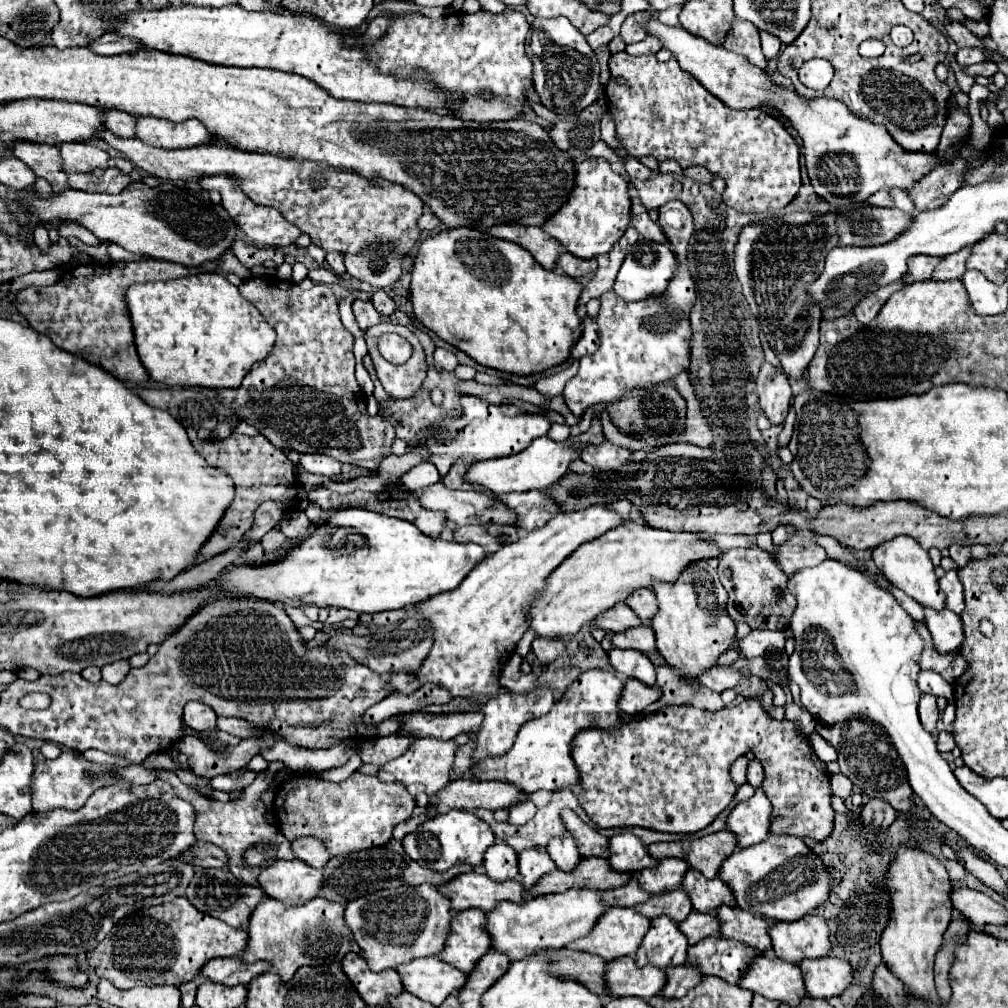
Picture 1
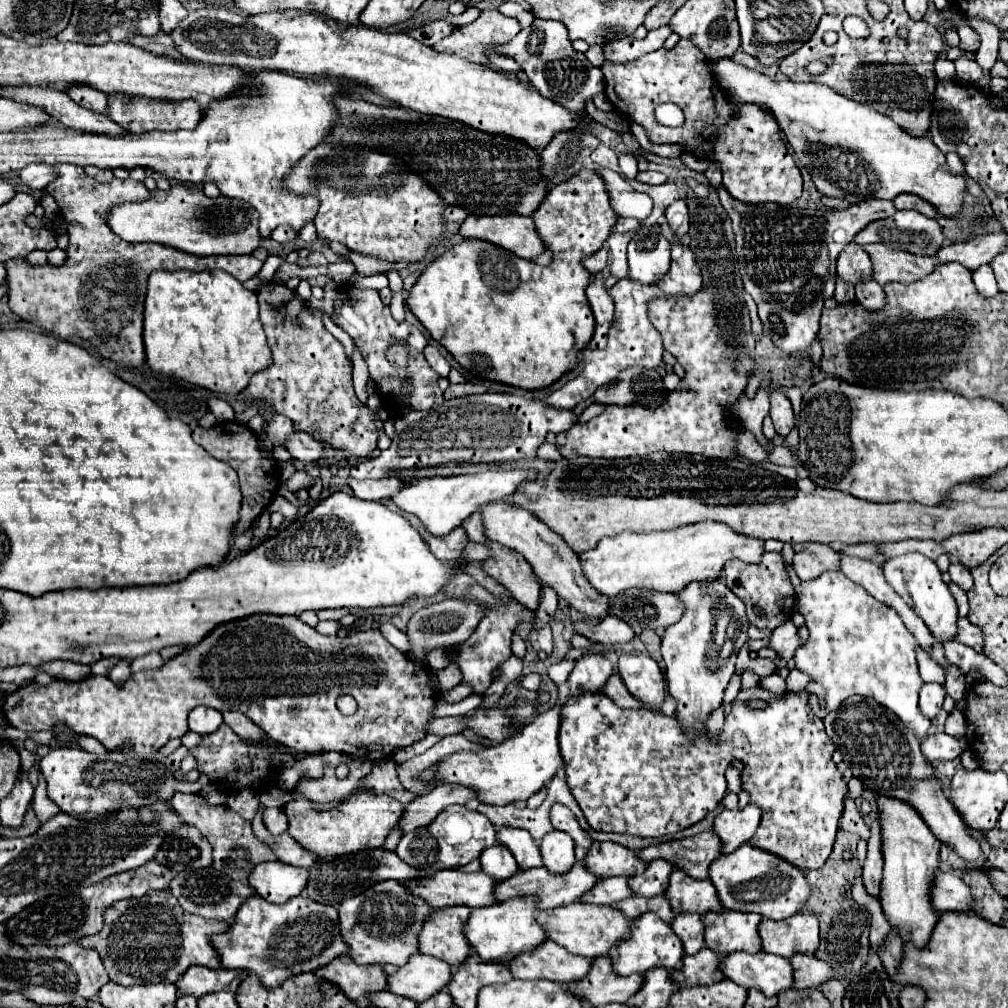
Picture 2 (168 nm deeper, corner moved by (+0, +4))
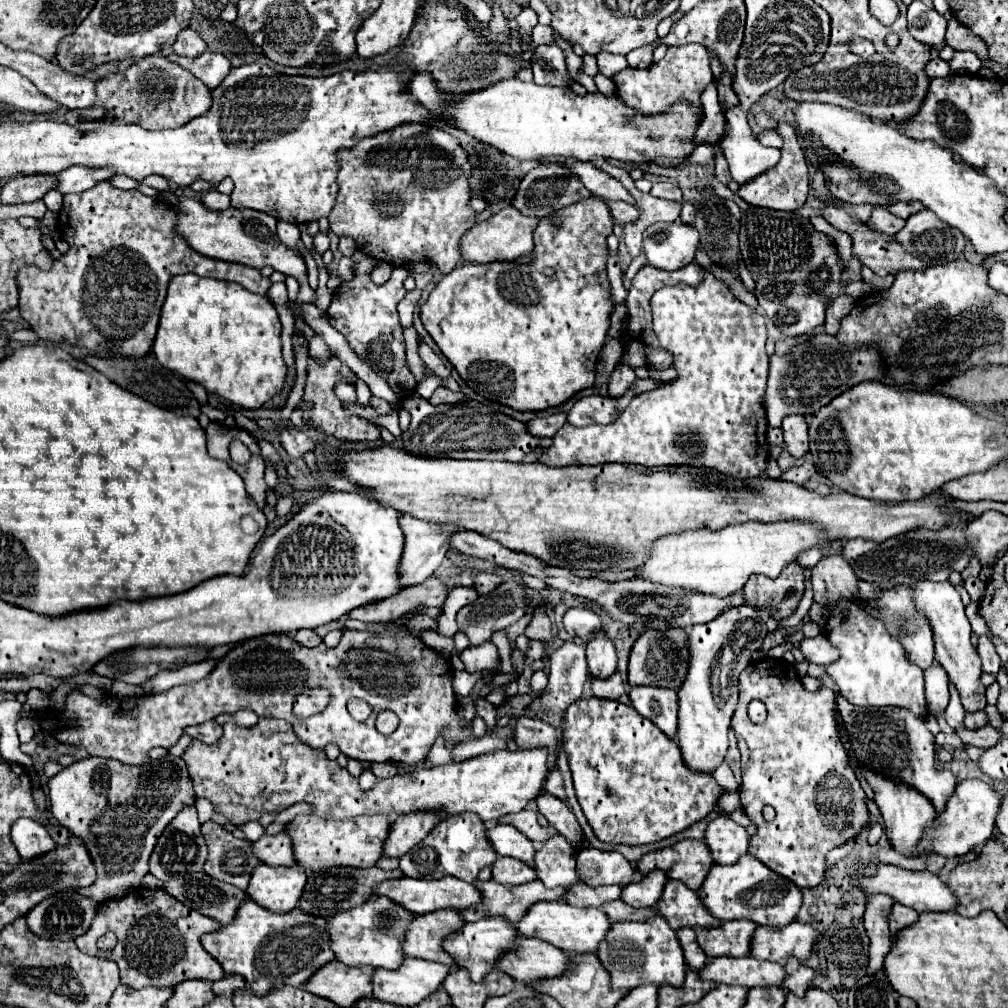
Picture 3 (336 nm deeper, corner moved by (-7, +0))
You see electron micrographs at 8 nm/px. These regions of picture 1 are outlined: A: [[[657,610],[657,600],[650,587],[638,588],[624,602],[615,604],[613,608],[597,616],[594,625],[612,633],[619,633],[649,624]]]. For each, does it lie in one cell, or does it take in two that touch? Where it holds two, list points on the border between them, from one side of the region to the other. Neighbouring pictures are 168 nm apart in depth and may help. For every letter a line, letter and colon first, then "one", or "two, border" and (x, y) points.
A: two, border (625, 601), (624, 603), (643, 623)

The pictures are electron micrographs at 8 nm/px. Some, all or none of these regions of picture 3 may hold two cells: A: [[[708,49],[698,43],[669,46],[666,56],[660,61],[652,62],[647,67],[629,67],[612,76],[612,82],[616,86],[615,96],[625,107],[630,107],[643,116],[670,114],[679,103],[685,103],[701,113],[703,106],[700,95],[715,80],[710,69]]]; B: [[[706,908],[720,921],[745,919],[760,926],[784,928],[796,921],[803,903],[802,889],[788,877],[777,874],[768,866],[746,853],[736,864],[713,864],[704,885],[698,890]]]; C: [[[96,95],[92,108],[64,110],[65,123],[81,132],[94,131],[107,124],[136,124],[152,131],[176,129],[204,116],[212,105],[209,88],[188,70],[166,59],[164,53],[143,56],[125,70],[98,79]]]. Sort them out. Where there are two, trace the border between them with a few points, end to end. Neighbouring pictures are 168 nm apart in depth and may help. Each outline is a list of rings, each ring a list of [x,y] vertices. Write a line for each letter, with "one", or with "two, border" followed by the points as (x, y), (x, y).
A: one
B: one
C: one

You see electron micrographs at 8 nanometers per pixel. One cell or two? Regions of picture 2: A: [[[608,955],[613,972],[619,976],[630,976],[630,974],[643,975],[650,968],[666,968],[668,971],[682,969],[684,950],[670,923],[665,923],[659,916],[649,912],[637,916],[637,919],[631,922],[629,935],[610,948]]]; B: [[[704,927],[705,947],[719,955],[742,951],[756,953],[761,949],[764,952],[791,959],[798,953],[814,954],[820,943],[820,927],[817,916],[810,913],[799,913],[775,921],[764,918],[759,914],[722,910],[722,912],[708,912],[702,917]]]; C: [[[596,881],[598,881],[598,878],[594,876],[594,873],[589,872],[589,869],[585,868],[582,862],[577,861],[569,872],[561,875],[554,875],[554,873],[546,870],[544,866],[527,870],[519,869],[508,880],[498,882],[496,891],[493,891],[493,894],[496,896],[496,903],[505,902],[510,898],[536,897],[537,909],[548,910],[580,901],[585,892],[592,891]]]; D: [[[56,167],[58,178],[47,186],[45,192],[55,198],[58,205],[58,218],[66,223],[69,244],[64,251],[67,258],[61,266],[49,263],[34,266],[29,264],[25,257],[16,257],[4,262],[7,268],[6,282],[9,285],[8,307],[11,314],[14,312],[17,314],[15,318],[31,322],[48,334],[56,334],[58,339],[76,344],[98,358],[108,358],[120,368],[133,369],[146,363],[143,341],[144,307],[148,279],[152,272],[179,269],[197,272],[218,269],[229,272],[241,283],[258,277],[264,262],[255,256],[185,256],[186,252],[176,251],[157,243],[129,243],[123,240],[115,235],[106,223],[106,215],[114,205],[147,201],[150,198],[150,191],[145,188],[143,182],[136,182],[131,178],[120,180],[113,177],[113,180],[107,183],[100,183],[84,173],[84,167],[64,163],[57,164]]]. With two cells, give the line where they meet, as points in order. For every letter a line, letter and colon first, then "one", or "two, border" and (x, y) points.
A: one
B: two, border (762, 917), (757, 924), (757, 932), (762, 948)
C: one
D: one

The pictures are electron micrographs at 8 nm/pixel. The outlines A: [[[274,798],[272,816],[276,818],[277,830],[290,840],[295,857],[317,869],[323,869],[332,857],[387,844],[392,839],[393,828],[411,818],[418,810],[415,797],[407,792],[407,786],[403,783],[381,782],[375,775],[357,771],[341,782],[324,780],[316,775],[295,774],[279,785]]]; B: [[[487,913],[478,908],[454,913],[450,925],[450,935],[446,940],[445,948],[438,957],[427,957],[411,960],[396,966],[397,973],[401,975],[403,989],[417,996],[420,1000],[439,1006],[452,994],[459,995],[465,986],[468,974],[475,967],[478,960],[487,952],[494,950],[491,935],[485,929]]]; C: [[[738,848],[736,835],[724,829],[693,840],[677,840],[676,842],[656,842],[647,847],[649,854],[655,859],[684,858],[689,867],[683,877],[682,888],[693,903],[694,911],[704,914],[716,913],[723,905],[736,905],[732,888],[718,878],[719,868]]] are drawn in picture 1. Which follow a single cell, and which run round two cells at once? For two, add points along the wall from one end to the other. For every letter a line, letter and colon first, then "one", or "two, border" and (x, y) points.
A: two, border (290, 842), (302, 835), (313, 835), (324, 844), (328, 853), (332, 856)
B: two, border (437, 957), (447, 961), (467, 975)
C: two, border (690, 867), (697, 869), (709, 879), (717, 877)

